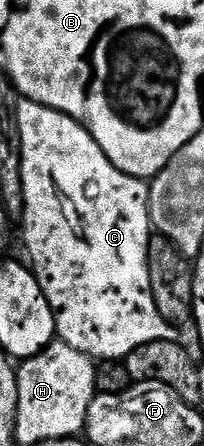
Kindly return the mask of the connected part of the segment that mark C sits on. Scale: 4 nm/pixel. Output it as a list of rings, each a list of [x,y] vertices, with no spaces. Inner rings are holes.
[[[24,98],[17,101],[17,129],[21,135],[21,177],[23,178],[23,198],[25,209],[19,218],[19,224],[25,231],[25,248],[29,251],[28,263],[37,277],[39,286],[47,298],[47,302],[53,311],[53,317],[57,323],[57,336],[60,343],[67,346],[75,346],[83,354],[92,356],[97,362],[121,362],[139,346],[156,340],[177,340],[178,329],[168,324],[159,314],[155,306],[155,298],[151,290],[151,274],[149,273],[149,237],[151,225],[149,223],[149,186],[146,181],[135,178],[131,174],[123,174],[123,170],[116,168],[99,150],[99,142],[91,138],[91,134],[79,122],[75,122],[67,114],[63,114],[54,108],[43,106],[34,100]]]

